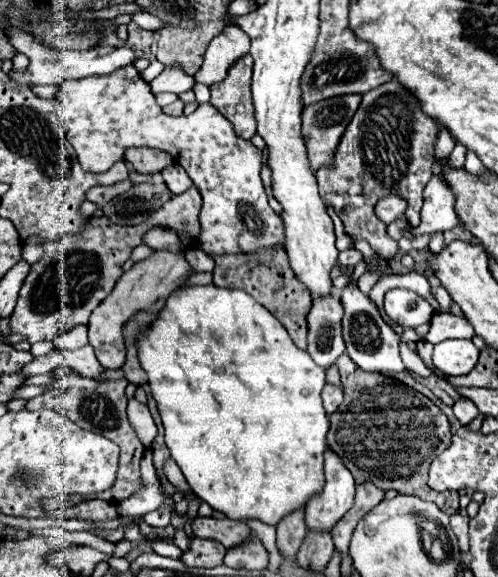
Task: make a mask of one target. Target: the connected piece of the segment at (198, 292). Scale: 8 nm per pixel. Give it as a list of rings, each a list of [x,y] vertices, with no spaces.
[[[213,284],[209,286],[193,286],[193,288],[179,288],[173,292],[173,296],[163,306],[161,316],[155,320],[153,326],[149,326],[147,332],[143,332],[137,340],[139,348],[139,360],[143,370],[149,376],[149,386],[153,392],[153,398],[157,400],[157,408],[165,426],[165,444],[171,450],[171,458],[179,464],[187,484],[191,490],[207,502],[213,510],[223,512],[229,520],[261,520],[269,526],[277,526],[287,514],[305,508],[305,504],[319,492],[323,492],[325,476],[323,476],[323,452],[325,452],[325,436],[329,430],[329,418],[321,404],[321,390],[327,384],[325,382],[325,368],[317,366],[311,356],[305,350],[295,348],[287,332],[283,332],[283,326],[267,308],[263,308],[253,296],[247,296],[243,290],[229,290],[229,288],[217,288]]]

